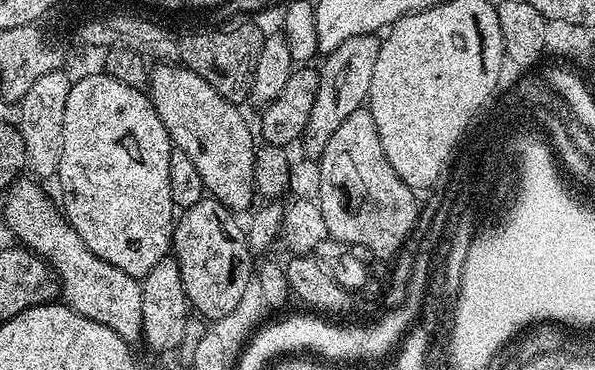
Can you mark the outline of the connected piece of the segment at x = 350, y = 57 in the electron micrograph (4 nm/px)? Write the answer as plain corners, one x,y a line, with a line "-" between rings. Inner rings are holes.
374,35
353,37
344,39
344,43
336,47
336,51
321,58
316,103
312,103
312,115
308,115
306,130
300,138
300,146
308,156
314,157
313,159
321,158
324,147
328,147
328,139
332,139
332,134
339,129
340,123
344,123
344,119
348,119
352,111
367,104
372,87
372,71
376,71
376,55
381,46
381,40

